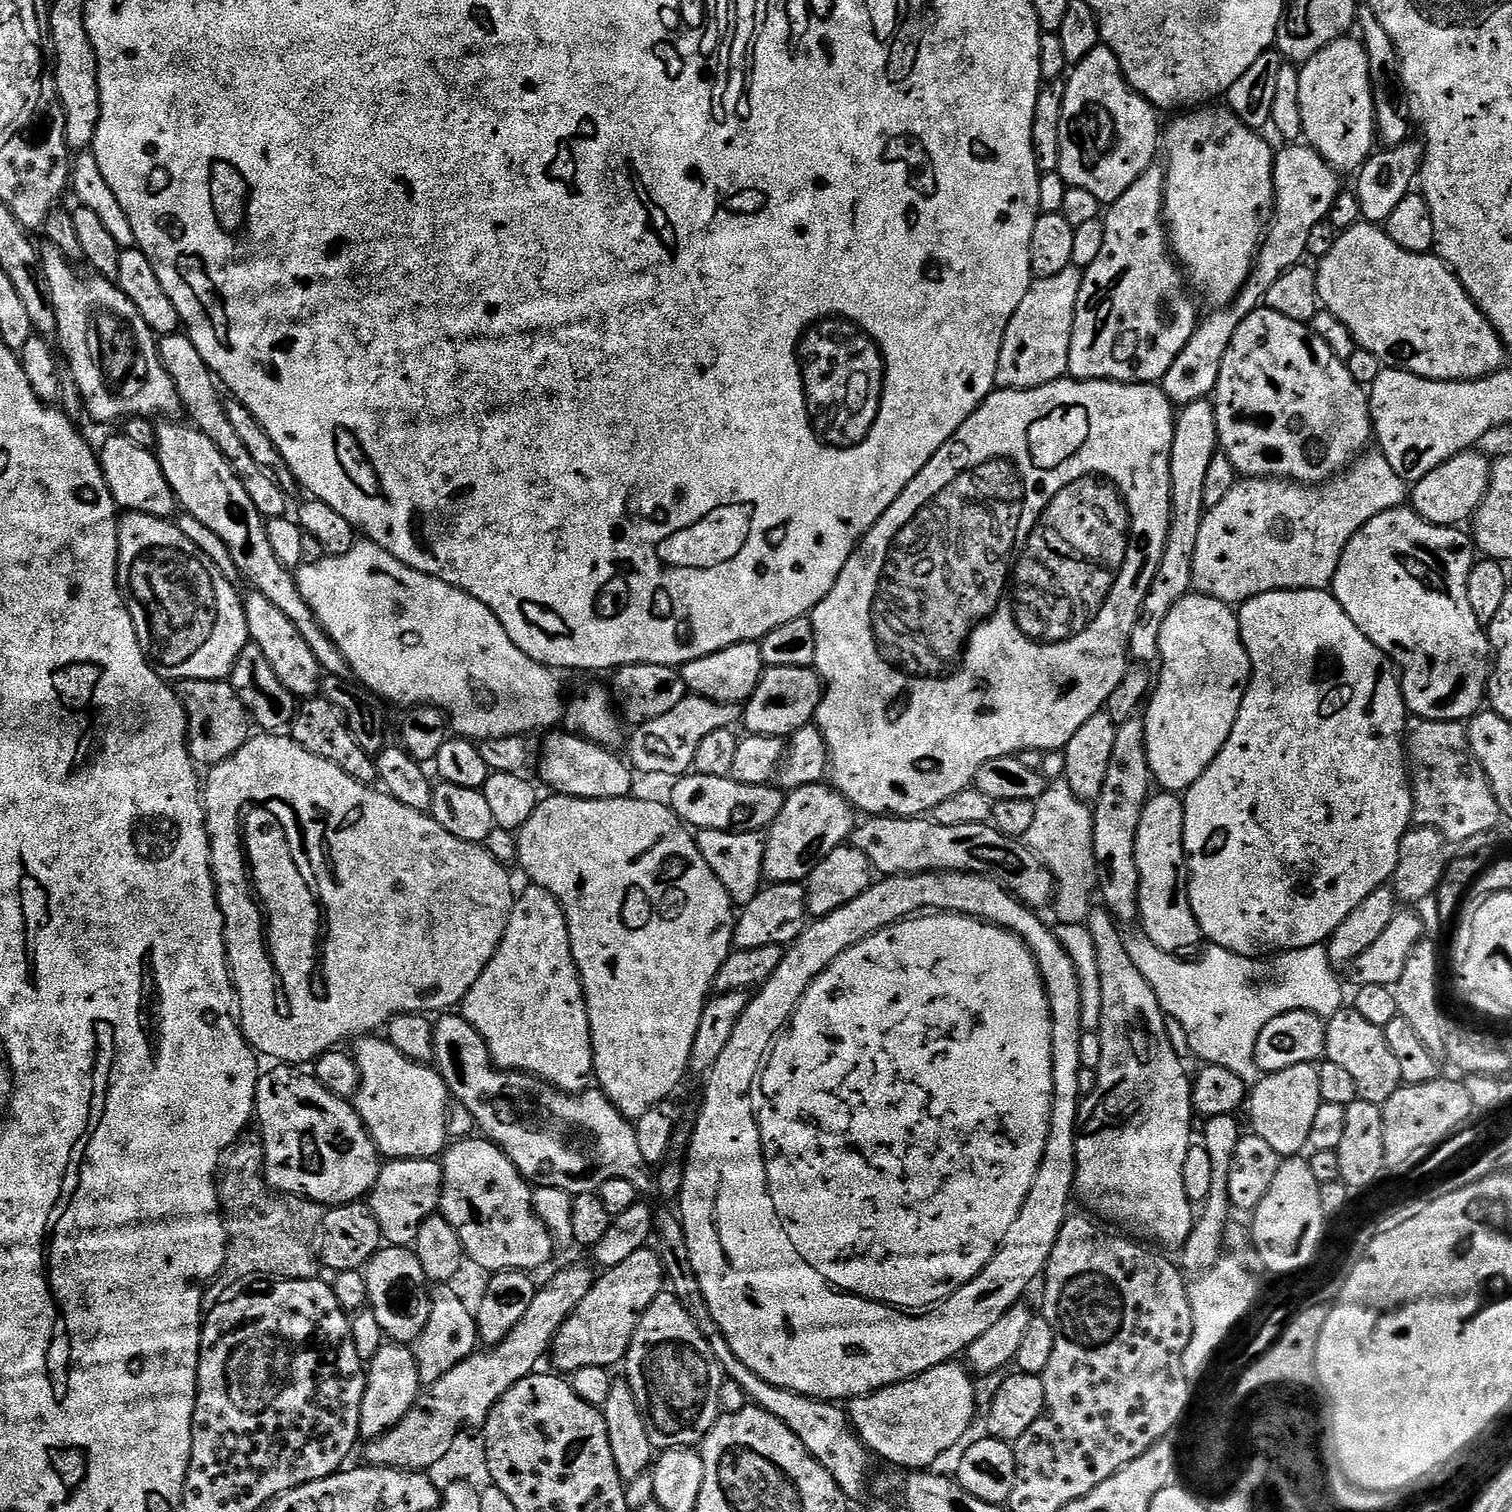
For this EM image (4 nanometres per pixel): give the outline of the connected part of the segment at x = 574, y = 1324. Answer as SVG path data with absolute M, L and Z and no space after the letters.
M648 1246L638 1250L638 1254L630 1254L622 1266L607 1269L603 1275L597 1279L590 1294L582 1298L572 1316L566 1318L552 1342L550 1361L557 1373L573 1374L584 1367L608 1370L611 1364L619 1365L628 1352L634 1330L638 1330L642 1314L646 1314L650 1302L666 1288L664 1262L659 1251L652 1249L651 1252Z

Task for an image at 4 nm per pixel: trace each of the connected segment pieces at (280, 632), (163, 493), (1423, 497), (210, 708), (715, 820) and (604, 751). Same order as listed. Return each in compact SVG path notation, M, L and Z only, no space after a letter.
M249 591L247 595L243 597L243 601L251 643L256 644L262 654L266 654L274 674L278 674L278 682L282 682L282 686L286 686L292 696L315 697L322 688L322 671L302 634L298 634L294 622L290 622L290 618L286 618L286 614L282 614L282 610L278 610L278 606L270 602L270 598L253 591Z
M116 434L105 442L103 448L101 446L98 459L108 489L119 509L140 512L160 519L169 519L175 515L173 512L178 508L176 496L153 453L134 445L134 442L130 442L123 434Z
M1469 450L1460 452L1454 458L1450 458L1442 466L1430 470L1426 478L1415 481L1414 487L1410 492L1410 507L1417 512L1420 519L1431 524L1443 524L1445 526L1460 526L1465 522L1471 521L1475 517L1478 506L1488 489L1488 469L1490 467L1489 457L1484 457L1480 450Z
M182 680L174 691L183 702L188 719L188 753L192 763L201 769L211 770L216 764L226 762L253 735L252 717L228 680Z
M685 774L675 781L670 807L685 825L699 830L722 830L723 832L758 832L767 829L776 820L776 812L759 812L759 787L740 784L731 778L710 778Z
M552 730L547 733L544 740L544 780L552 787L553 793L562 796L573 796L579 800L623 800L631 797L632 776L634 772L627 763L624 764L615 755L613 749L603 748L600 744L593 743L592 740L585 740L583 735L567 736L561 730Z

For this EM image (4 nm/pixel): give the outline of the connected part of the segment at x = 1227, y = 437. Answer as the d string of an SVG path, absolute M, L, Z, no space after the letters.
M1261 306L1254 309L1241 322L1238 330L1234 330L1234 338L1230 338L1226 358L1222 358L1222 370L1218 374L1218 382L1214 393L1218 438L1220 439L1219 447L1222 449L1223 455L1230 458L1230 462L1241 477L1277 477L1305 486L1319 486L1331 480L1333 476L1340 475L1357 456L1369 447L1374 436L1374 425L1368 398L1369 393L1364 386L1354 380L1347 363L1337 358L1334 350L1330 350L1330 346L1326 346L1326 342L1322 342L1322 338L1318 338L1309 325L1294 322L1294 318L1285 318L1282 314L1278 314L1266 306Z

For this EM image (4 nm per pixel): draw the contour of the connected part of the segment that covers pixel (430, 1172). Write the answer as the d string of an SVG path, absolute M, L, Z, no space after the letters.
M439 1159L394 1160L383 1165L370 1193L370 1207L378 1218L380 1235L389 1245L406 1248L415 1245L418 1230L440 1207L444 1165Z

